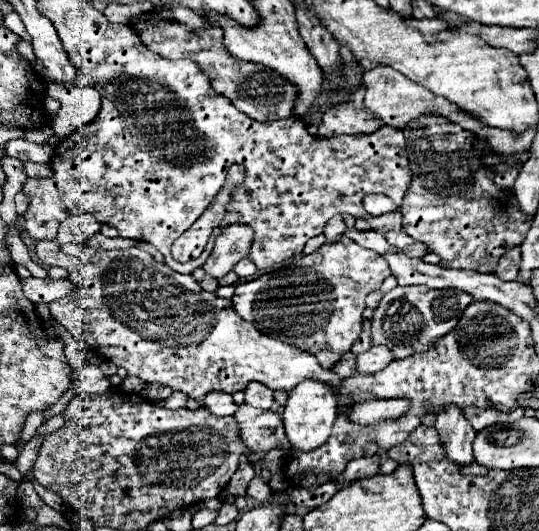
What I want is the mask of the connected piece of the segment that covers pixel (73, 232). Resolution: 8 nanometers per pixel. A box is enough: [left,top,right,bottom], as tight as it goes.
[56,214,100,244]

